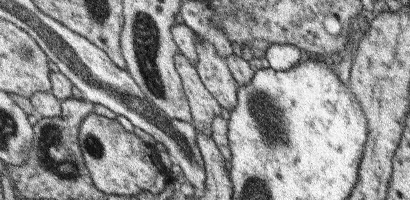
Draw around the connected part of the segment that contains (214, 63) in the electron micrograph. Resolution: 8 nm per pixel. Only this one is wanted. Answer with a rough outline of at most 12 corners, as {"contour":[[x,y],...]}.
{"contour":[[202,37],[197,41],[199,72],[220,105],[239,103],[240,85],[227,65]]}

